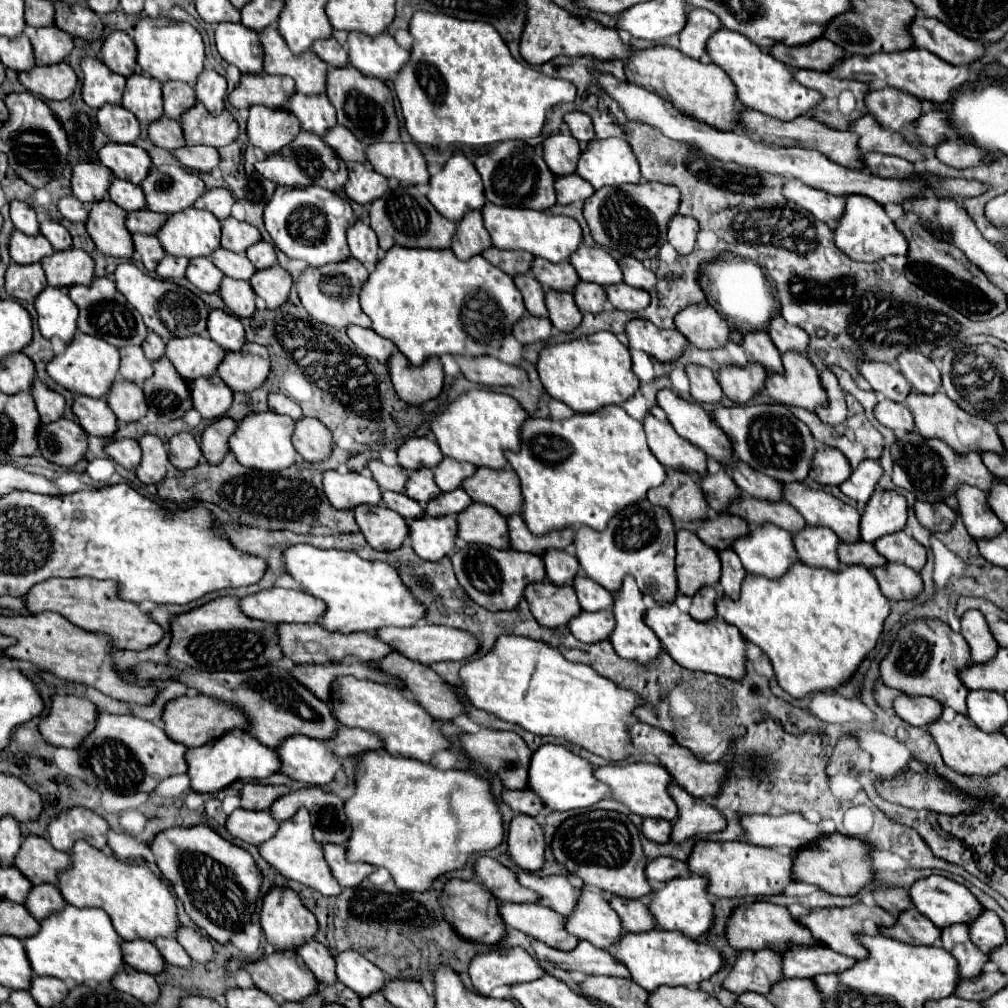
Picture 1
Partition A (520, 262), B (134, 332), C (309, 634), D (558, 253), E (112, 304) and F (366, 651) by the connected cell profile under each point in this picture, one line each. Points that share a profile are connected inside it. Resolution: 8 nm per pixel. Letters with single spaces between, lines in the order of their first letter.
A
B E
C F
D

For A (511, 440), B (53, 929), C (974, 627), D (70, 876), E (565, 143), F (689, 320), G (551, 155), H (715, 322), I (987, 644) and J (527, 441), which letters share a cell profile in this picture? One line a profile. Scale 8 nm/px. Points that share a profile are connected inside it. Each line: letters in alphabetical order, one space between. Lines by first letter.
A
B
C I
D
E G
F H
J

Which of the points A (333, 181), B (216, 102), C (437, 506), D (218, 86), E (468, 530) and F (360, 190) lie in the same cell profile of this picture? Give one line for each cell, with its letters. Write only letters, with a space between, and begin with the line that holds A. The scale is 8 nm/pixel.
A
B D
C
E
F

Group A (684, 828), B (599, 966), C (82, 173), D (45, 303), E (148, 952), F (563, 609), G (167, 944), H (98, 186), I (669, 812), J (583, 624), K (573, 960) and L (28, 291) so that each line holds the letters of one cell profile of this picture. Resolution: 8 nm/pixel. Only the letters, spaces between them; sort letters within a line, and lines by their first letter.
A
B K
C H
D
E
F
G
I
J
L

